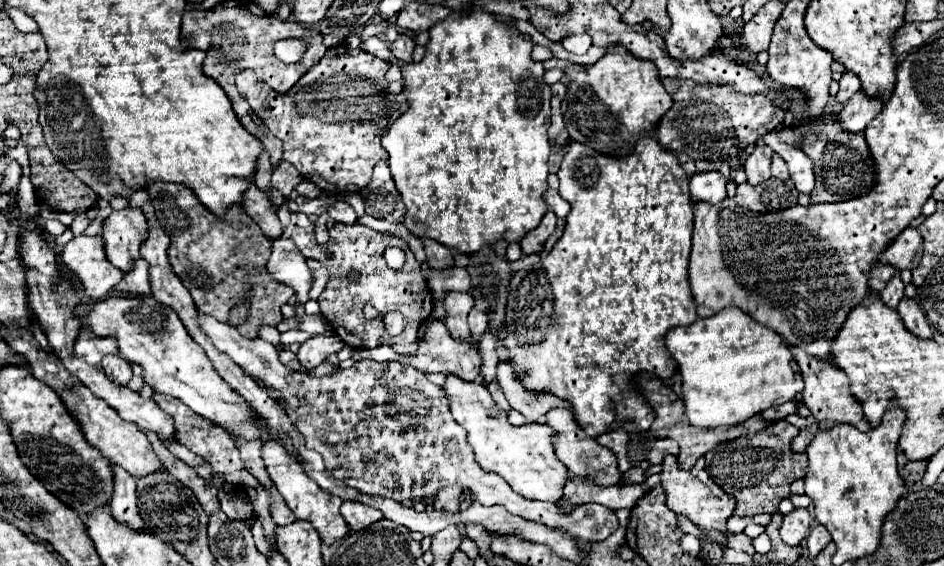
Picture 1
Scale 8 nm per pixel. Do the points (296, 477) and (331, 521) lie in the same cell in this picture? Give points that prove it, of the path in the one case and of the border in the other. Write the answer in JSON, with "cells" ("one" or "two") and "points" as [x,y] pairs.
{"cells":"one","points":[[306,498]]}

